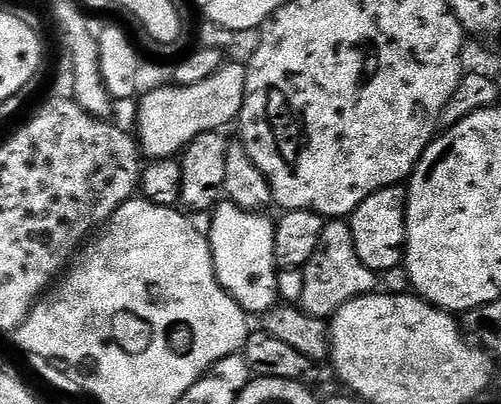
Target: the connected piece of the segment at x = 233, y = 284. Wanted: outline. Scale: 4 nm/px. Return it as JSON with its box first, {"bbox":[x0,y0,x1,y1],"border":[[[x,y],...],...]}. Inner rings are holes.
{"bbox":[210,201,279,317],"border":[[[228,201],[219,202],[214,208],[210,219],[210,252],[214,262],[214,272],[218,283],[241,305],[243,311],[258,317],[270,310],[279,302],[278,297],[278,262],[274,259],[274,225],[275,220],[269,219],[269,214],[256,211],[245,211],[240,205],[232,205]]]}

